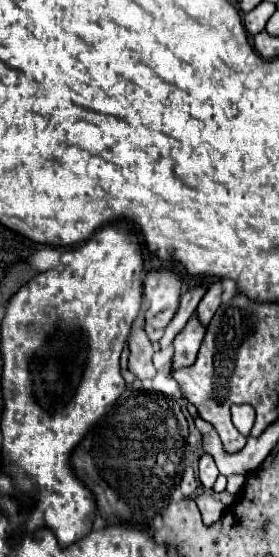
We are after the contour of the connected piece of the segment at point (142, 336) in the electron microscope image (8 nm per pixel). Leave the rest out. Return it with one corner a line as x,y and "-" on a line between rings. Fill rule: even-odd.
132,326
132,334
128,338
128,348
130,348
130,358
128,358
128,368
130,372
136,374
136,378
146,380
146,378
154,378
156,368
152,364
152,342
146,336
144,328
140,326

